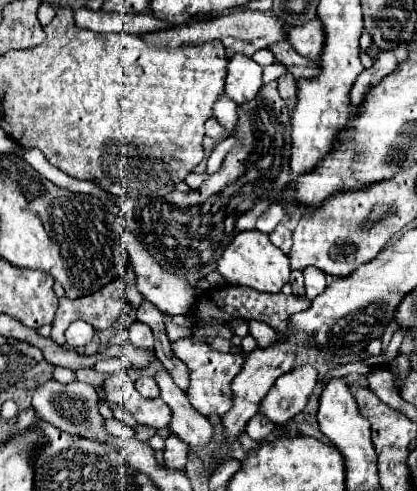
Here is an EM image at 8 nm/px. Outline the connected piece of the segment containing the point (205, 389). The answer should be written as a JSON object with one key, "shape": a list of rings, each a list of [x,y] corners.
{"shape":[[[181,337],[173,343],[173,355],[177,359],[181,359],[187,369],[189,369],[189,389],[187,389],[187,397],[191,401],[191,405],[201,411],[203,415],[219,415],[223,417],[231,407],[233,407],[233,391],[231,391],[231,383],[235,379],[235,375],[243,369],[245,365],[245,357],[243,355],[233,355],[233,353],[221,353],[217,349],[213,349],[205,337]]]}

